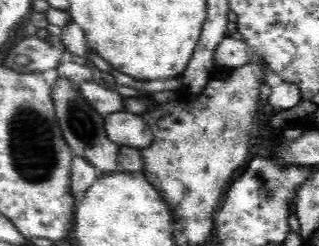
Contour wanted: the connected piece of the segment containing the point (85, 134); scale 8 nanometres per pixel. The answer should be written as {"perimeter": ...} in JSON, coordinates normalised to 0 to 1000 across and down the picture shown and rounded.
{"perimeter":[[[179,313],[163,346],[157,362],[172,467],[197,561],[216,585],[229,634],[276,650],[323,703],[364,695],[367,642],[382,593],[335,561],[326,472],[263,402],[263,382],[251,378],[245,341],[232,329]]]}

